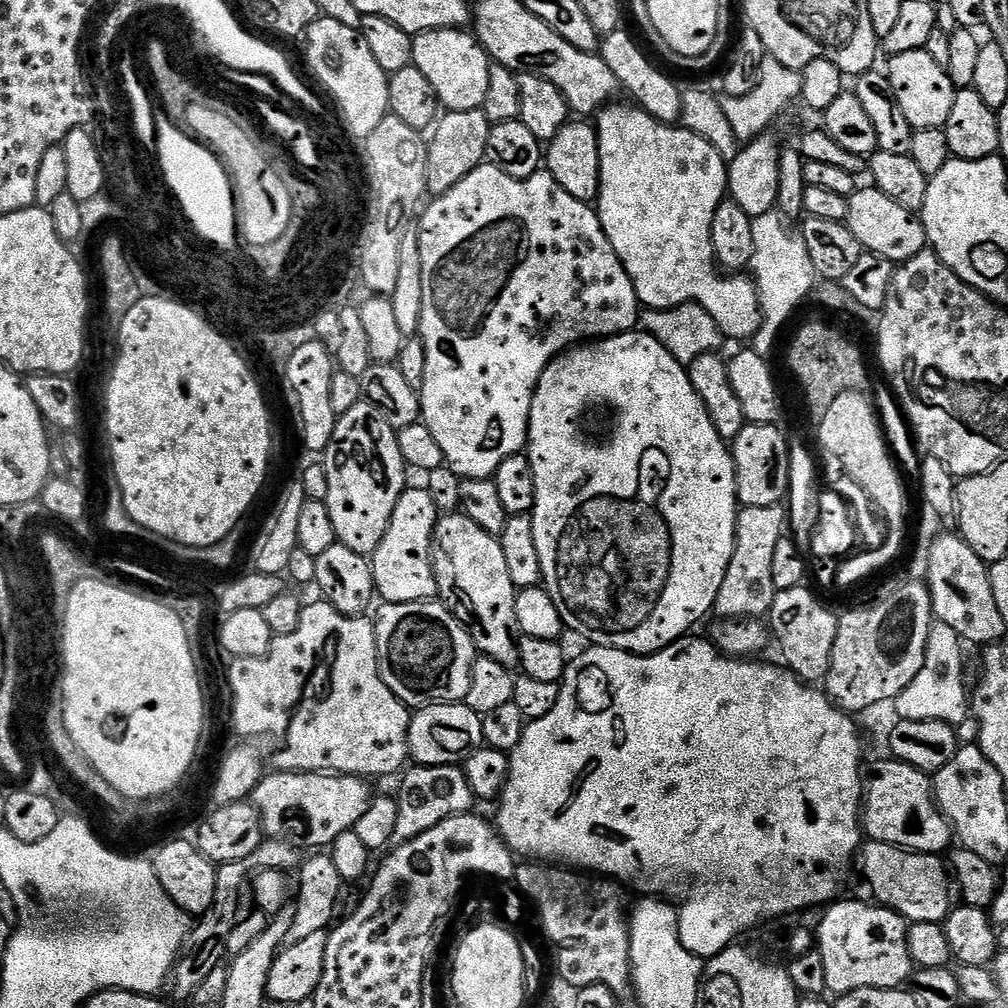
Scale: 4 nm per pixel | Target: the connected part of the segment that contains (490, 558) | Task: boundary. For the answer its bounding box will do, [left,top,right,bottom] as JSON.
[432,511,520,670]

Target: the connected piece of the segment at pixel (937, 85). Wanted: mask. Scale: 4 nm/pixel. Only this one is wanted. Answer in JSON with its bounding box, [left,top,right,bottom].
[886,50,958,132]

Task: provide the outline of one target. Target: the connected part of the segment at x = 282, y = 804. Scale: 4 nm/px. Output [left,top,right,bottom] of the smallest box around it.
[250,771,374,850]

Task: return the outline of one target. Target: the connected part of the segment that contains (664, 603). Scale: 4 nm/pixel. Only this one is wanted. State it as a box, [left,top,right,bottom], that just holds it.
[526,330,738,656]

